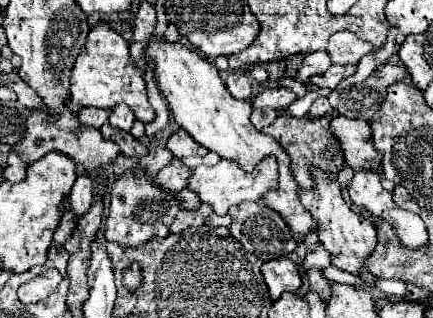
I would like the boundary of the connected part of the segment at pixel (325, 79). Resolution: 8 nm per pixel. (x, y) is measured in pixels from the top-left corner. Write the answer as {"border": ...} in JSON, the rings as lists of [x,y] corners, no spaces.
{"border":[[[332,65],[326,73],[310,77],[308,83],[314,85],[314,87],[330,87],[330,89],[334,89],[344,77],[350,77],[354,71],[356,71],[356,65]]]}

